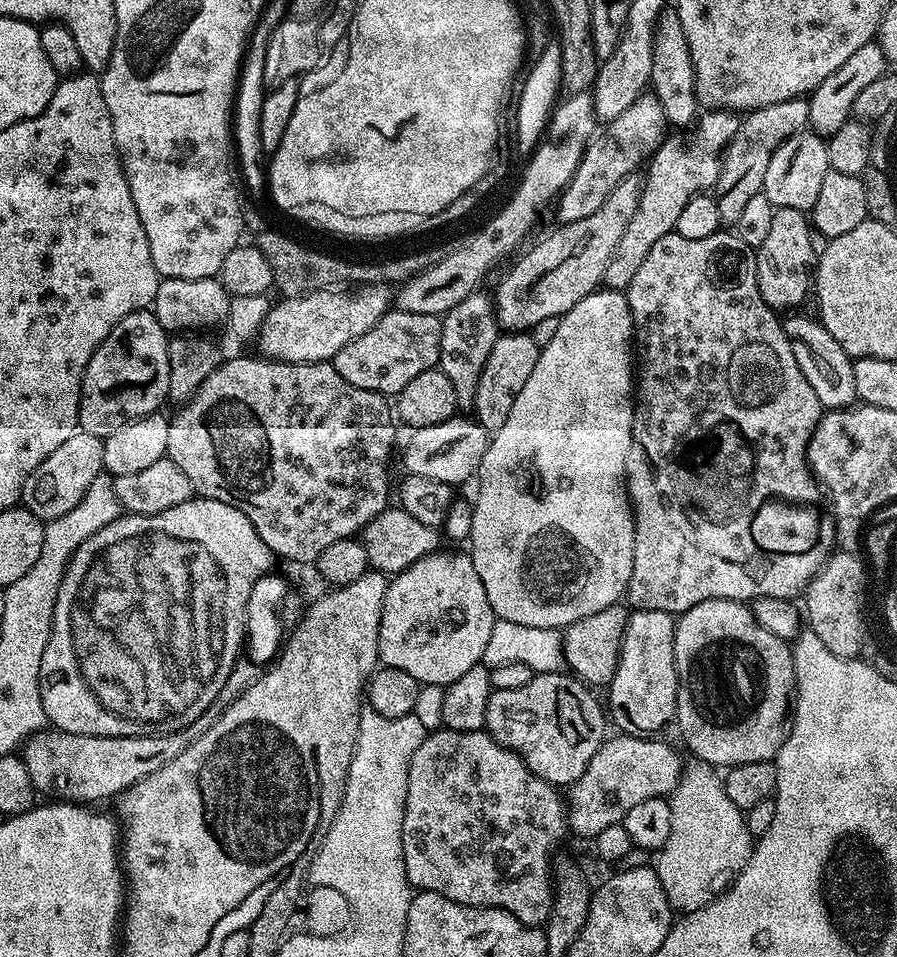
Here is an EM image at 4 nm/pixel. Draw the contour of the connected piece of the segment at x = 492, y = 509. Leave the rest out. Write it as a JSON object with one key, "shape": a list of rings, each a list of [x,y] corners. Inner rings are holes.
{"shape":[[[604,286],[586,294],[582,302],[575,304],[570,311],[560,317],[558,330],[554,330],[554,338],[550,338],[550,342],[542,345],[538,362],[534,362],[534,370],[530,378],[526,378],[526,386],[522,386],[518,398],[514,398],[514,407],[510,409],[505,424],[498,431],[491,433],[488,449],[480,463],[478,473],[480,485],[476,488],[476,504],[471,505],[470,555],[474,562],[474,570],[478,570],[478,578],[482,578],[486,598],[490,598],[490,610],[498,620],[518,622],[518,626],[563,630],[582,618],[590,618],[590,614],[598,614],[598,610],[606,610],[606,606],[617,603],[627,593],[630,570],[634,570],[636,529],[636,518],[632,511],[632,501],[628,498],[626,483],[628,455],[632,445],[633,411],[634,329],[628,297],[623,291]]]}

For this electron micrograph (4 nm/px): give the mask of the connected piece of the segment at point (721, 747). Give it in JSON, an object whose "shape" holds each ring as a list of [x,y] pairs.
{"shape":[[[703,600],[698,602],[690,610],[679,613],[674,634],[674,662],[678,670],[678,698],[676,699],[675,723],[680,724],[680,732],[684,735],[684,744],[693,752],[697,761],[710,764],[720,770],[727,770],[745,764],[746,762],[775,761],[776,755],[782,750],[788,733],[792,730],[790,717],[794,712],[796,699],[796,671],[794,670],[794,658],[789,641],[782,638],[774,638],[770,630],[762,630],[754,618],[751,607],[747,603],[738,600]]]}

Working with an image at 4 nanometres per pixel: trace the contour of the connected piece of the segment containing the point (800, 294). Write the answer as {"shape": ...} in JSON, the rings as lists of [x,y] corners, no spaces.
{"shape":[[[778,208],[768,220],[768,233],[760,240],[760,249],[755,249],[756,277],[762,298],[773,310],[792,308],[804,299],[809,299],[814,288],[814,265],[818,259],[818,248],[808,237],[810,220],[798,210]]]}

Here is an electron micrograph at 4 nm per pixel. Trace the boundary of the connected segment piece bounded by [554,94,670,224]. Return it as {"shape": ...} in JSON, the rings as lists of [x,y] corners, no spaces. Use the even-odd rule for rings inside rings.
{"shape":[[[651,94],[639,96],[634,106],[629,106],[618,118],[608,125],[608,136],[597,135],[584,149],[578,162],[578,170],[574,170],[572,180],[555,201],[557,221],[560,224],[578,222],[578,218],[586,218],[606,202],[610,190],[622,182],[622,178],[633,175],[636,166],[647,161],[657,146],[669,135],[670,125],[658,98]]]}

